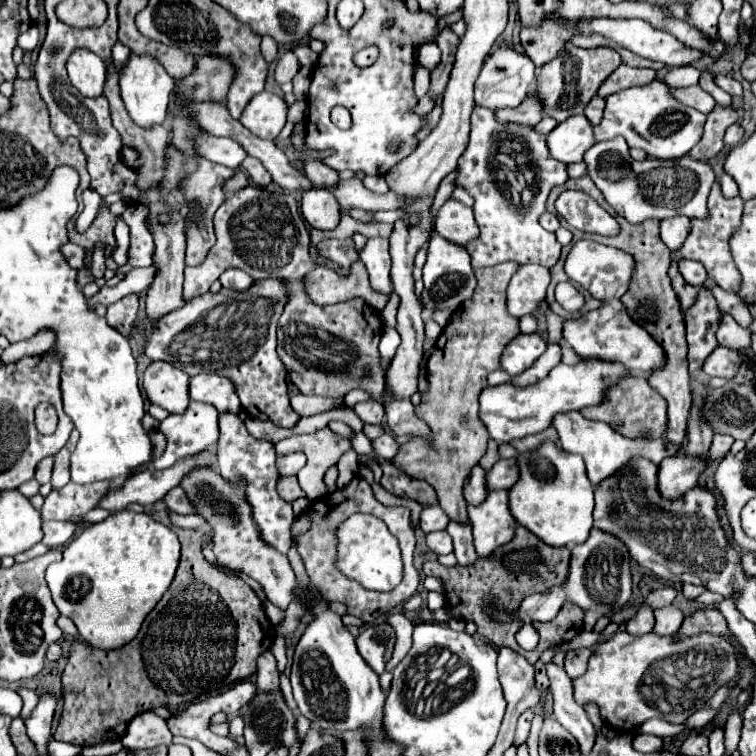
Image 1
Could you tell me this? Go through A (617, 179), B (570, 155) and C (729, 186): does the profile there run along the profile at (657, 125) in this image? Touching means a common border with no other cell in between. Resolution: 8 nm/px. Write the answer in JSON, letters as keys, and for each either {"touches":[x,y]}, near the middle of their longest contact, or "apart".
{"A":{"touches":[614,136]},"B":{"touches":[593,134]},"C":"apart"}

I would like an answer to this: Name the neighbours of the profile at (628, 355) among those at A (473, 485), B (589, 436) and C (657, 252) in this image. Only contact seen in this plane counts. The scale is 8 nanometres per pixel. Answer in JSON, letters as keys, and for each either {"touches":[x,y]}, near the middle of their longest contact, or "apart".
{"A":"apart","B":"apart","C":{"touches":[649,334]}}

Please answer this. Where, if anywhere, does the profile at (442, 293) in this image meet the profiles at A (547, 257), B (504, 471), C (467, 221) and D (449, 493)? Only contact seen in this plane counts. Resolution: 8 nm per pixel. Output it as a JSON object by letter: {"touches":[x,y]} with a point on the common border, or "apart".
{"A":{"touches":[470,257]},"B":"apart","C":{"touches":[450,239]},"D":{"touches":[472,292]}}

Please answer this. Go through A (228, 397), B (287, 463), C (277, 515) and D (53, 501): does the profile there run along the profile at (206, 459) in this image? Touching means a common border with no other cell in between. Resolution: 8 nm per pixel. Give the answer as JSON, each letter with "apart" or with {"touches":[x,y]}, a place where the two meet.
{"A":"apart","B":"apart","C":{"touches":[215,457]},"D":{"touches":[102,498]}}

